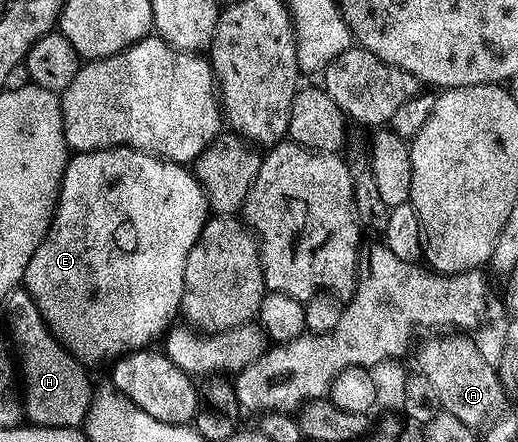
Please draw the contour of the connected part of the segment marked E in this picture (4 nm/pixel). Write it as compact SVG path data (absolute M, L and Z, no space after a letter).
M97 149L87 153L74 153L66 162L62 189L58 193L58 205L54 208L54 218L50 224L48 235L36 247L36 255L28 263L28 271L24 271L22 285L30 298L36 303L47 327L54 333L54 338L68 350L77 361L87 367L93 367L97 361L113 362L126 353L135 353L138 349L145 349L154 340L161 338L167 328L168 319L182 307L184 295L184 267L188 259L188 251L196 247L196 239L200 239L200 231L206 226L211 216L210 200L201 182L194 176L186 165L178 165L175 161L165 161L162 157L154 157L139 149Z

